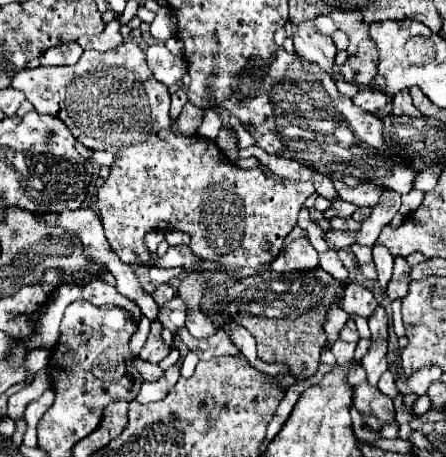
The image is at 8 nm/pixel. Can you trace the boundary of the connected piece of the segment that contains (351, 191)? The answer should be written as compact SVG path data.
M332 179L334 185L336 185L336 191L340 195L342 201L348 201L348 203L356 203L358 207L374 207L380 199L380 193L382 189L378 185L370 185L370 183L360 183L356 187L348 187L346 183L342 181L336 181Z

